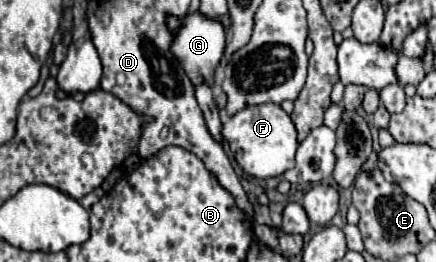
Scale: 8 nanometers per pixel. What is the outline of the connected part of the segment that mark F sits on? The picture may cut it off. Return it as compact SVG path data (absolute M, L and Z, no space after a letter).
M265 103L265 105L241 109L241 113L233 115L227 123L223 123L223 137L229 143L241 169L253 177L259 179L279 177L287 169L295 167L297 129L291 117L281 109L281 105Z

